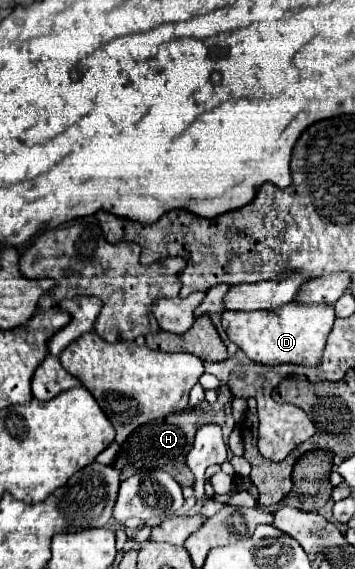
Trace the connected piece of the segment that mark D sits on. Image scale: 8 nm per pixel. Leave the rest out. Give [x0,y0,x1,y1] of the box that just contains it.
[221,303,335,367]

